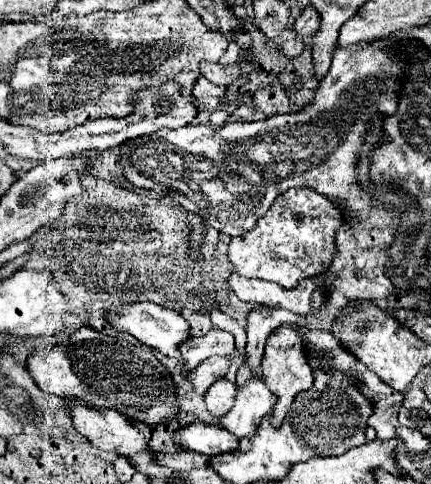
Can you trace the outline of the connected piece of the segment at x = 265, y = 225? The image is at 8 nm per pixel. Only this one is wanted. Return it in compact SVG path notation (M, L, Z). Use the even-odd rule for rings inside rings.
M293 187L273 201L251 231L241 237L231 237L229 261L241 277L273 281L285 289L293 289L299 279L313 279L329 271L337 253L337 225L345 225L337 205L315 189Z

